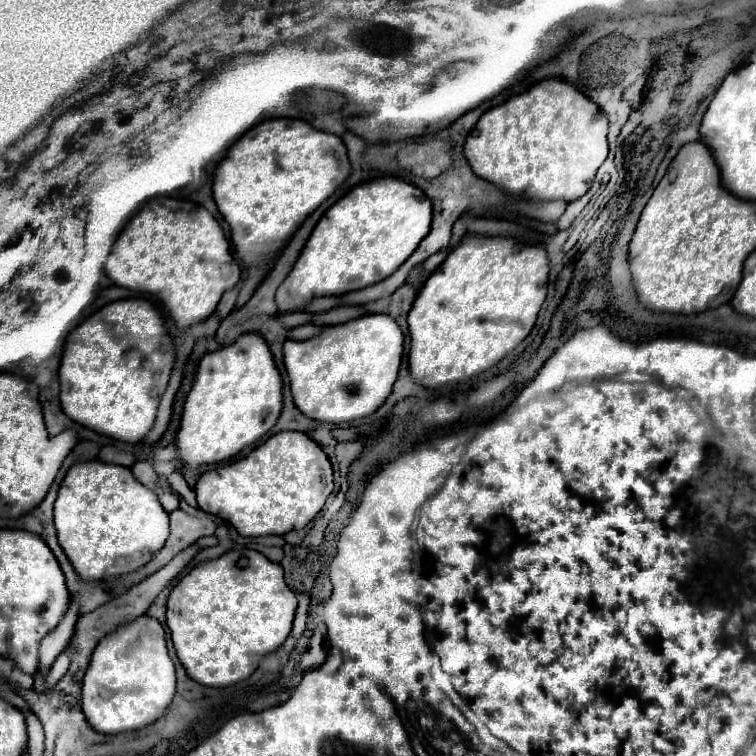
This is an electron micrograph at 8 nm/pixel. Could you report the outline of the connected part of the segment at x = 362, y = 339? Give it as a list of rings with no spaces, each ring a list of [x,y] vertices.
[[[365,314],[345,324],[327,326],[319,336],[309,340],[287,340],[283,346],[283,354],[295,406],[313,420],[343,424],[373,414],[391,394],[391,386],[397,378],[403,354],[403,334],[391,316]]]

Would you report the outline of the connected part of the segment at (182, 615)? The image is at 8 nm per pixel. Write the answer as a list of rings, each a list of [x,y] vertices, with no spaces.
[[[257,550],[227,552],[217,560],[195,566],[179,580],[169,596],[167,626],[171,628],[177,658],[185,666],[189,678],[211,688],[227,688],[247,680],[267,654],[279,650],[291,632],[295,608],[297,596],[285,584],[279,564],[273,564]]]

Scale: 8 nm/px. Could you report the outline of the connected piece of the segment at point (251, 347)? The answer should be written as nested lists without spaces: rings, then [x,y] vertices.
[[[259,334],[239,336],[233,344],[205,354],[197,366],[177,432],[179,462],[183,468],[193,470],[229,460],[245,446],[263,438],[275,426],[281,408],[281,378],[269,346]]]

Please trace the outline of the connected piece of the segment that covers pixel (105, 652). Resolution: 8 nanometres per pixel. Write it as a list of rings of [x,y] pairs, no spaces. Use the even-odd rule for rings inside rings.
[[[141,616],[121,624],[97,644],[83,678],[81,708],[91,728],[101,734],[119,734],[145,728],[165,716],[173,696],[175,668],[165,648],[165,632],[157,620]]]

